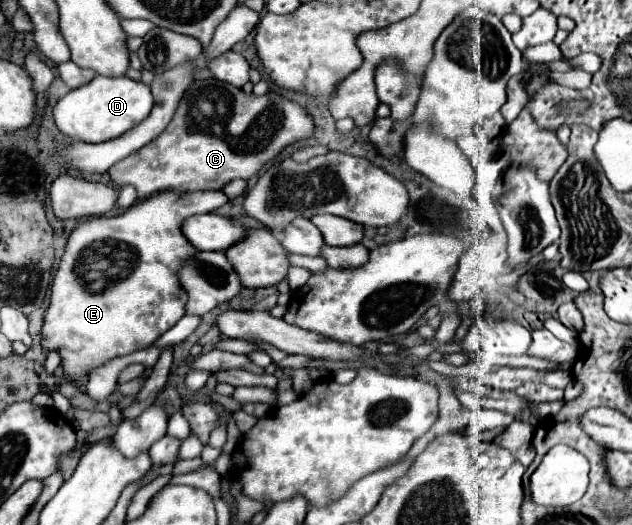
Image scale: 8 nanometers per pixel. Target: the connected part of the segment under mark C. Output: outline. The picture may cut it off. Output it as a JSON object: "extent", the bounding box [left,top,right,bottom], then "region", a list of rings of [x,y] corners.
{"extent":[108,77,312,199],"region":[[[214,77],[198,79],[186,89],[170,125],[108,173],[118,187],[132,185],[140,199],[160,191],[222,191],[234,179],[250,179],[288,145],[304,141],[312,133],[312,115],[278,93],[268,91],[256,97]]]}

